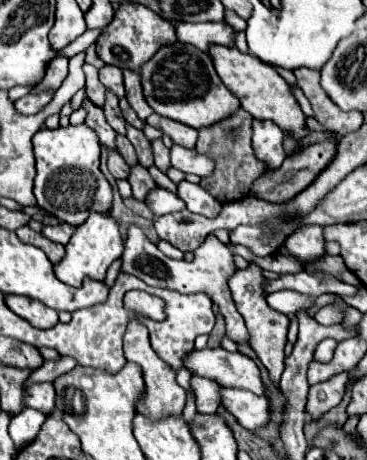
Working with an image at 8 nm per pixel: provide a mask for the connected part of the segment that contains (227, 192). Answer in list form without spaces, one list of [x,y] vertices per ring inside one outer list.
[[[242,108],[238,112],[234,112],[232,116],[200,130],[196,150],[200,154],[214,158],[214,162],[216,162],[214,174],[210,178],[202,178],[200,186],[204,190],[208,190],[214,198],[218,198],[222,204],[248,196],[248,188],[252,186],[252,182],[264,174],[264,164],[260,160],[256,160],[250,140],[252,140],[252,116],[246,114],[246,110],[242,110]]]

